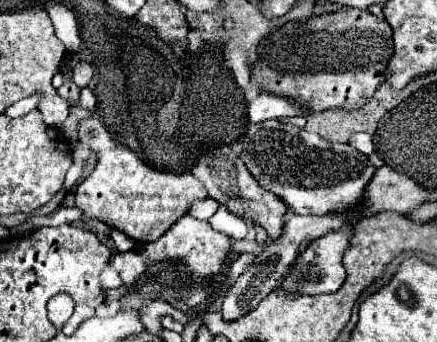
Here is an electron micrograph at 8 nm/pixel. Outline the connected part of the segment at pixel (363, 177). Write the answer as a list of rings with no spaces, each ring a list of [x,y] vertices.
[[[276,119],[250,125],[240,141],[240,149],[240,159],[244,161],[250,175],[260,183],[260,187],[276,195],[286,207],[290,207],[298,215],[326,215],[356,209],[360,205],[366,183],[374,175],[374,167],[366,163],[366,155],[358,153],[354,147],[332,143],[316,133],[308,133],[306,129]]]

